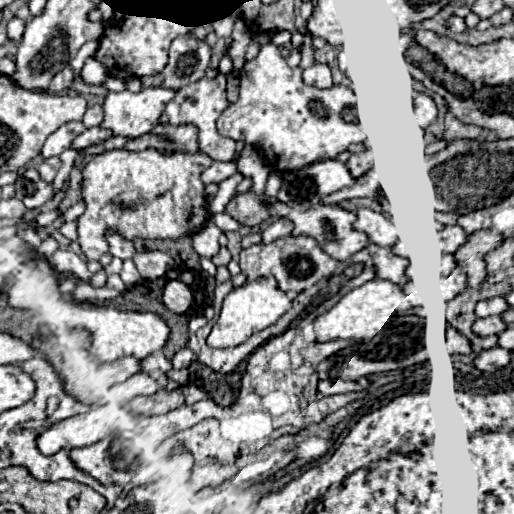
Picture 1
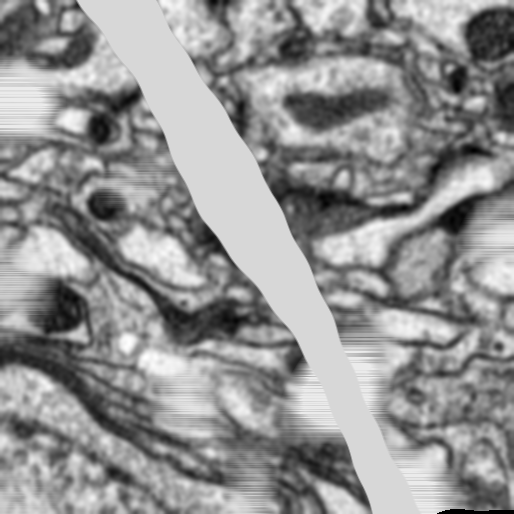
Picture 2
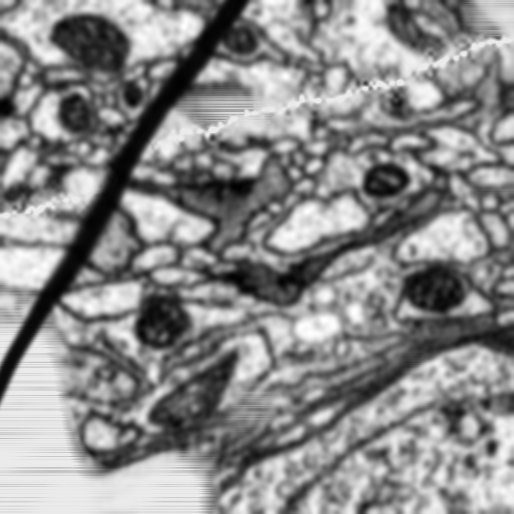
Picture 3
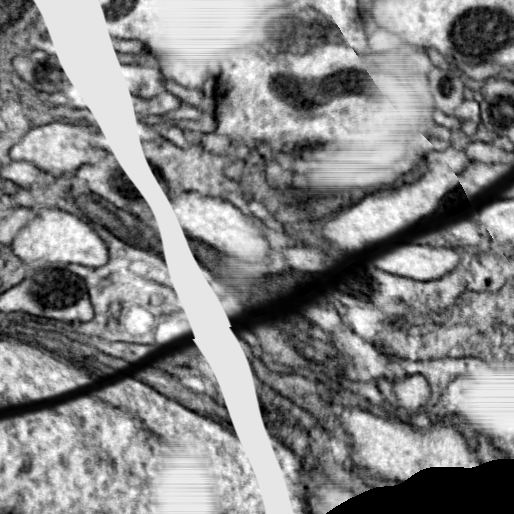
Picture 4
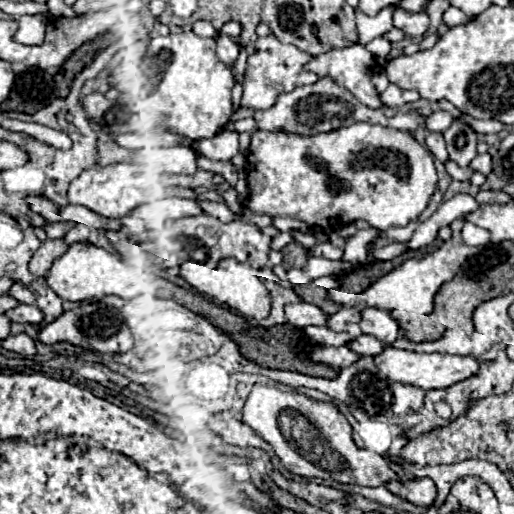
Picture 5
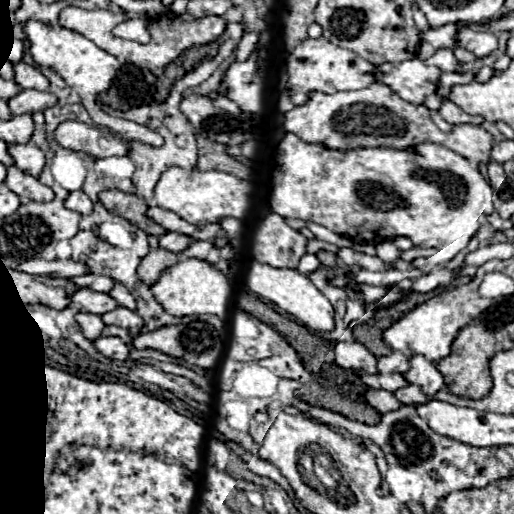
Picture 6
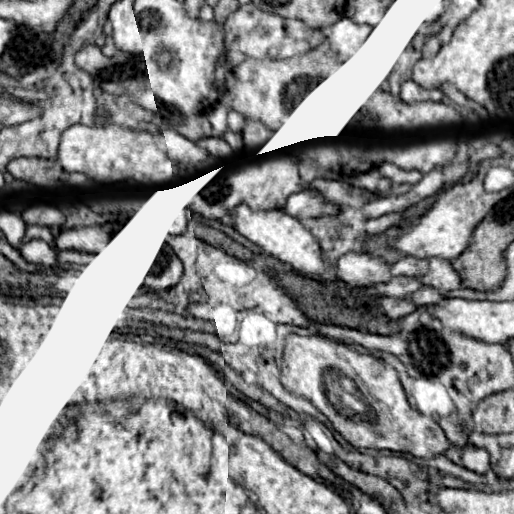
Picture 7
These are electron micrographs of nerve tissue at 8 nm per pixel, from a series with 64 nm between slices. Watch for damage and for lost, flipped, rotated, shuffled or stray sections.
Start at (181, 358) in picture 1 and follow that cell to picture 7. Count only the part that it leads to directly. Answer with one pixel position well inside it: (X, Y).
(359, 270)

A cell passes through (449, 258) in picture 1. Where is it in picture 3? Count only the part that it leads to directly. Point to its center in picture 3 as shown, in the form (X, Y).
(490, 201)

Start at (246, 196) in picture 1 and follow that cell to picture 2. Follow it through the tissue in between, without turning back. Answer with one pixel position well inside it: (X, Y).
(146, 146)

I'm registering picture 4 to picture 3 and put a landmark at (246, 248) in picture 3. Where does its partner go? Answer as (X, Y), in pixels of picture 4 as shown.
(285, 253)

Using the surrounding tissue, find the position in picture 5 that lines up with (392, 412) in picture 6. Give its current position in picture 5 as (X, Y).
(355, 367)

